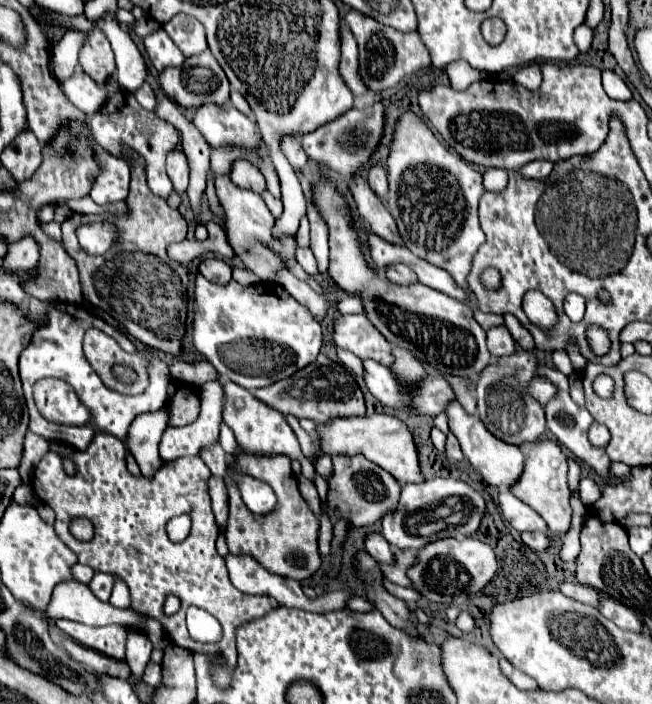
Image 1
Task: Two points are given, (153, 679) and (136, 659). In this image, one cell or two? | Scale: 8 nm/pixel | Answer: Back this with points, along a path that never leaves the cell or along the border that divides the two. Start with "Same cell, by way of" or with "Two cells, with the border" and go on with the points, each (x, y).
Two cells, with the border (140, 679), (143, 675), (144, 669), (146, 668), (147, 662), (150, 660)

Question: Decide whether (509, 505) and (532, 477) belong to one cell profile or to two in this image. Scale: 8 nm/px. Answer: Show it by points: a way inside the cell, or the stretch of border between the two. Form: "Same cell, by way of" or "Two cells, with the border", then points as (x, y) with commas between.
Two cells, with the border (509, 488), (514, 497), (517, 497), (522, 503), (529, 505), (536, 513), (540, 514), (540, 517), (546, 522), (546, 525), (548, 525), (553, 534)

